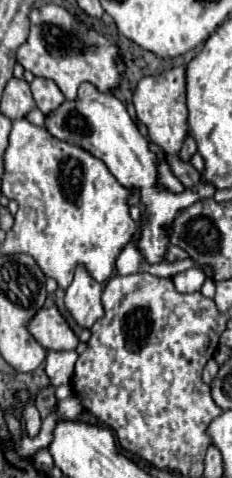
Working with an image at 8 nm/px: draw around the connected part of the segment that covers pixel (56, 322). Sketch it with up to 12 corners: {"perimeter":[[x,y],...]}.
{"perimeter":[[56,306],[38,310],[28,332],[46,350],[78,338]]}

